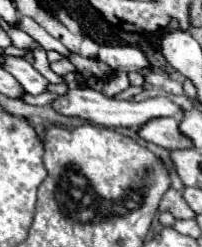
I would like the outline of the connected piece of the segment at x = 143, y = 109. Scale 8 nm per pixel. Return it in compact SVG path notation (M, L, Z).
M71 89L65 95L65 99L69 101L69 105L65 105L65 107L61 105L61 99L53 101L51 105L63 115L81 117L85 121L93 121L93 123L99 123L99 125L111 127L111 129L117 129L117 127L143 127L151 119L177 117L177 115L183 113L183 109L167 97L155 97L155 99L147 99L147 101L137 103L137 101L119 101L119 99L113 99L113 97L105 97L101 91L95 91L95 89Z

